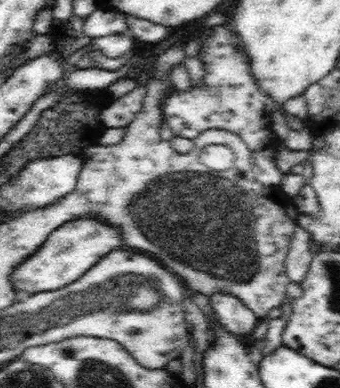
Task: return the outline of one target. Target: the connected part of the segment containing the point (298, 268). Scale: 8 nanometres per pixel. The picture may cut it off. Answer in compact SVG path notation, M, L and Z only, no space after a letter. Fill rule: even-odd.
M297 227L291 239L286 258L286 273L291 282L300 282L305 278L313 256L309 249L311 235L304 228Z

